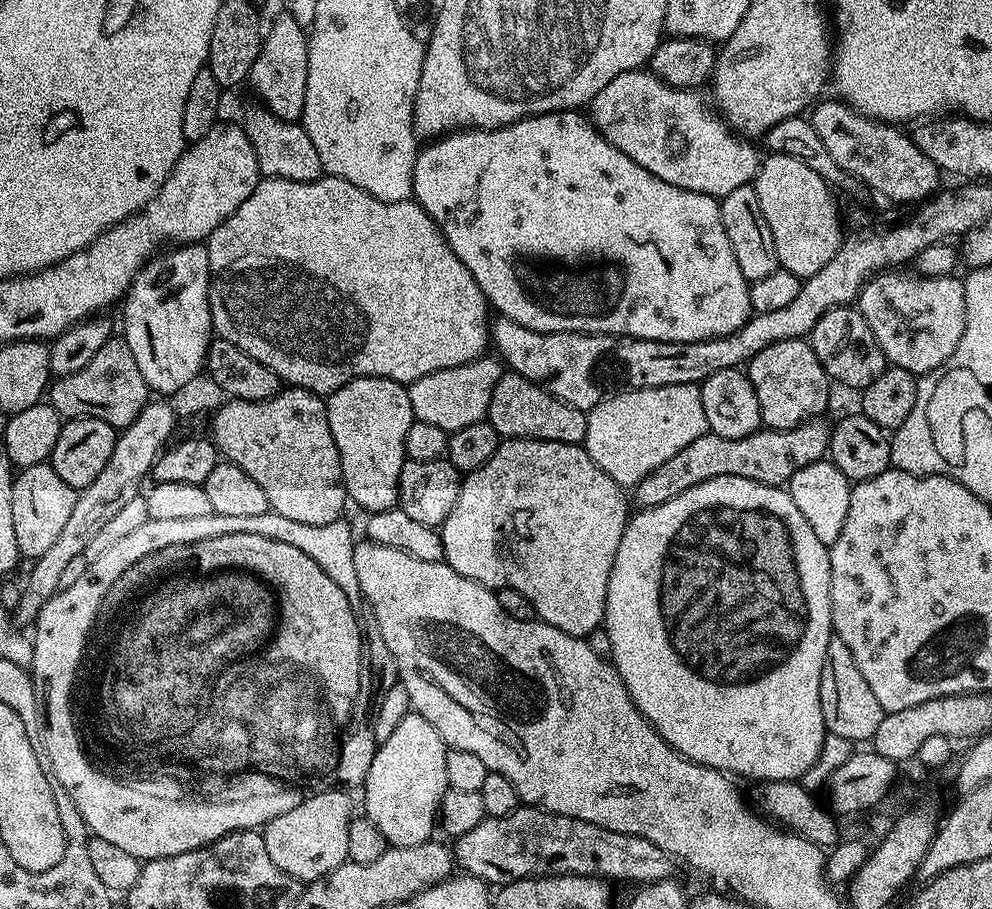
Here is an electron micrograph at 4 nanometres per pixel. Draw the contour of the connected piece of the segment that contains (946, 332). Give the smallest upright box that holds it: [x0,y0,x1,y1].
[858,270,966,378]

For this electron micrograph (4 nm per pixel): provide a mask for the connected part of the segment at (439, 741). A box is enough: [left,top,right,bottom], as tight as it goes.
[363,710,448,848]

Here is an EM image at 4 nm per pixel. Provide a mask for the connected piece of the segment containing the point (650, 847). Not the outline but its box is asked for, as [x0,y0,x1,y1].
[454,806,673,886]

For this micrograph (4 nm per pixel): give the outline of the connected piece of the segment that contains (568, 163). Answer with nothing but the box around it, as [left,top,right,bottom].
[412,111,753,342]

